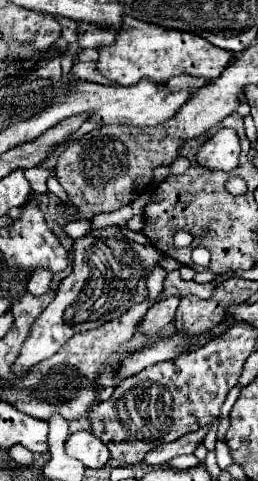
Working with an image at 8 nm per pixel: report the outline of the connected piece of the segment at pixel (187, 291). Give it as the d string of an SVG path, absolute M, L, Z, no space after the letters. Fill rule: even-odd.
M170 271L170 273L166 275L166 279L164 279L164 293L162 293L160 299L156 299L156 301L162 301L164 297L174 297L174 295L176 295L176 297L196 295L196 297L208 299L210 293L214 291L214 285L216 285L216 283L222 283L222 279L228 279L228 277L232 277L232 273L222 275L222 277L216 279L214 283L202 285L202 283L196 283L196 281L184 281L178 271Z

